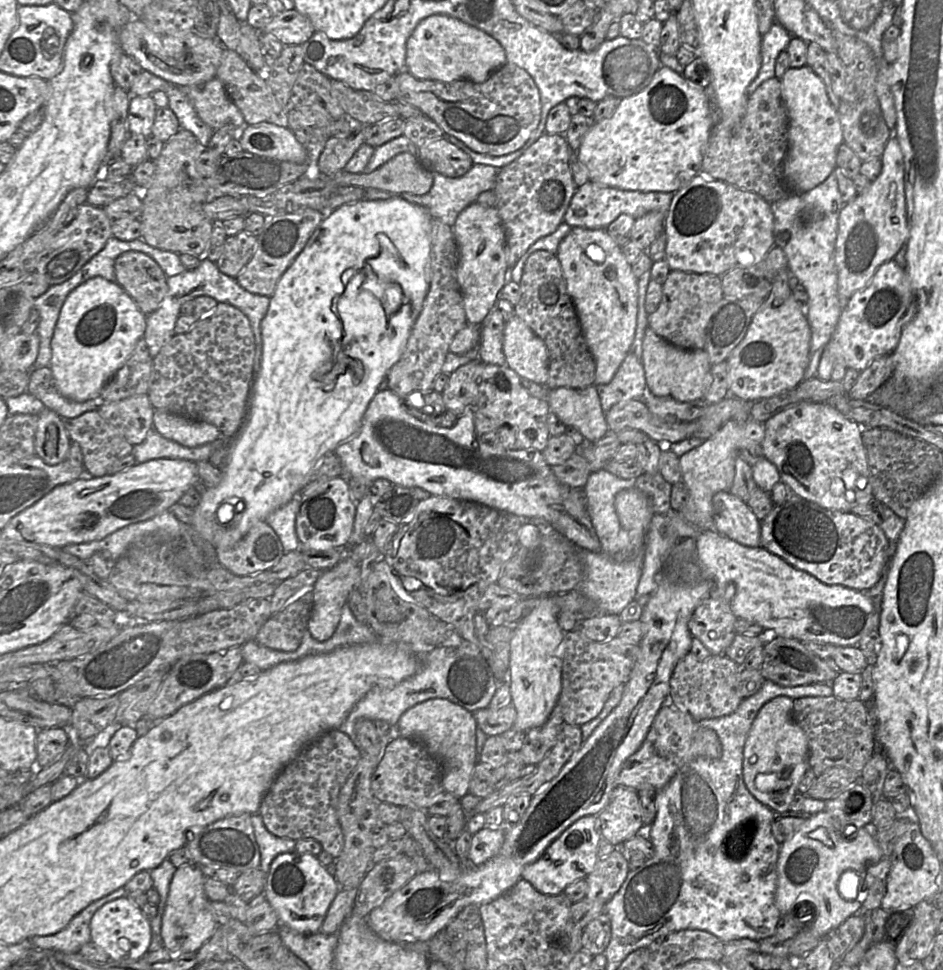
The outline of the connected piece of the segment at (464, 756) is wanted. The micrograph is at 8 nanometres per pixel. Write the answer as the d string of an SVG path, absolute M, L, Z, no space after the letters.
M434 698L408 709L397 724L402 737L420 741L443 767L443 788L461 799L469 793L475 767L476 728L473 714L446 699Z

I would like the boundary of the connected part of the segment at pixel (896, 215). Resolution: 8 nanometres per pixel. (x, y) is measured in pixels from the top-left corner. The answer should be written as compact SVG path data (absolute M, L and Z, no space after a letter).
M895 135L881 155L882 170L869 187L845 204L838 219L835 258L838 270L838 295L842 307L857 291L865 288L878 268L894 259L909 239L904 185L904 159Z

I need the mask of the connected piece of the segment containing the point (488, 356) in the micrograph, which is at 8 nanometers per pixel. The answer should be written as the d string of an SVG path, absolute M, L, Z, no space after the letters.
M493 308L480 327L478 357L481 362L498 366L506 365L503 352L504 327L505 321L500 311Z

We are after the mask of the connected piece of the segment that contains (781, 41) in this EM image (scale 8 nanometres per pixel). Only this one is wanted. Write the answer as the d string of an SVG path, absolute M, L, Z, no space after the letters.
M773 23L770 30L762 37L761 67L755 79L747 88L750 96L764 81L775 77L775 63L779 54L786 50L792 36L779 23Z

